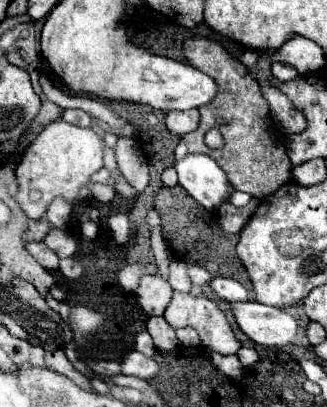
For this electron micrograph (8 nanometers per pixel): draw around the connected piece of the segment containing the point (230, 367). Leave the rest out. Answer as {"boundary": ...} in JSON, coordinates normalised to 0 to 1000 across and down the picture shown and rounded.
{"boundary":[[[639,862],[651,897],[682,912],[694,926],[731,926],[743,916],[743,897],[731,892],[725,872],[676,872],[664,862]]]}

